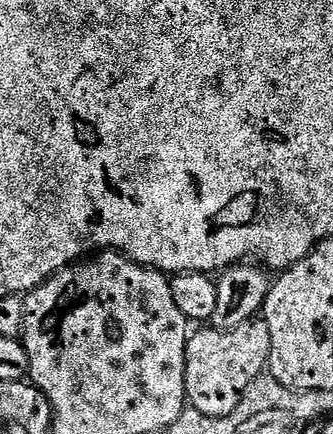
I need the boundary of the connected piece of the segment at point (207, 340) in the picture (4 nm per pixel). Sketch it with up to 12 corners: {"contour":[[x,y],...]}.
{"contour":[[271,325],[195,331],[186,398],[231,416],[267,371]]}

